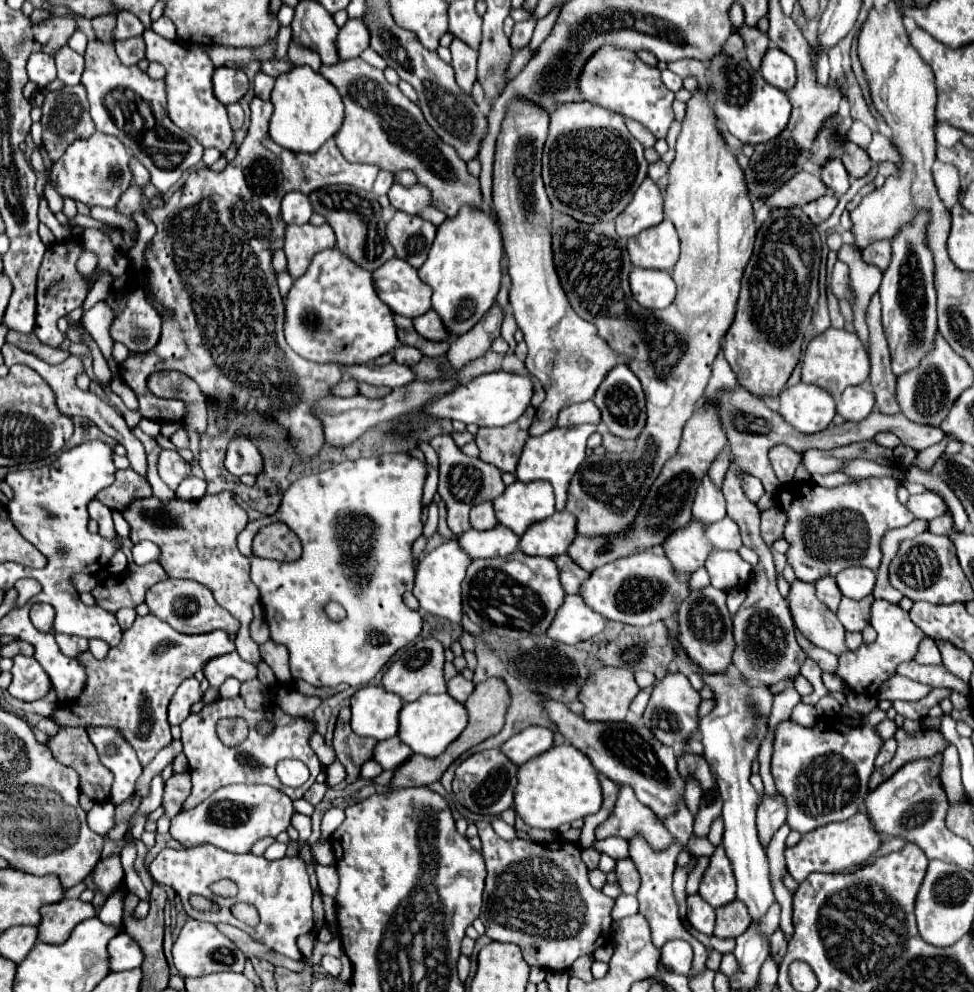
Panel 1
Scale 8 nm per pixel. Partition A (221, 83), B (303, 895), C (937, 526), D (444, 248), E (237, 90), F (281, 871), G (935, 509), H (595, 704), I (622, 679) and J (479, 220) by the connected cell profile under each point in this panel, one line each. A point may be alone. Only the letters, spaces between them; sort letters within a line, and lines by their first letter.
A E
B F
C
D J
G
H I

